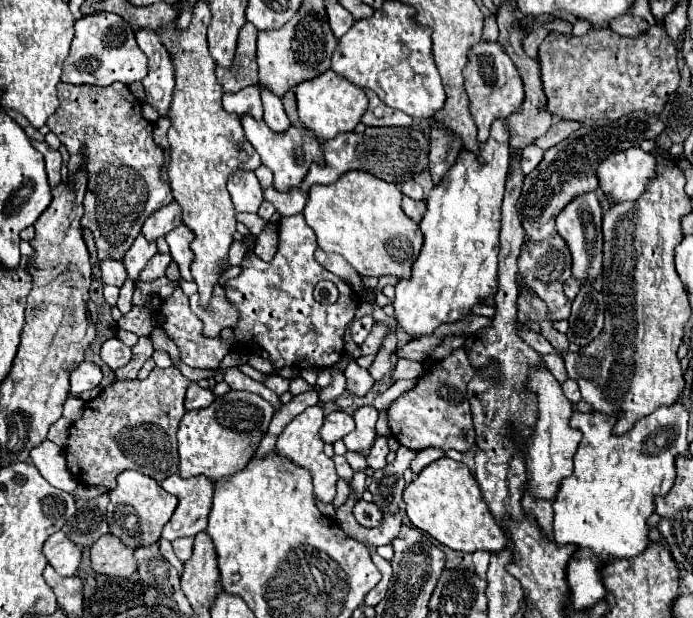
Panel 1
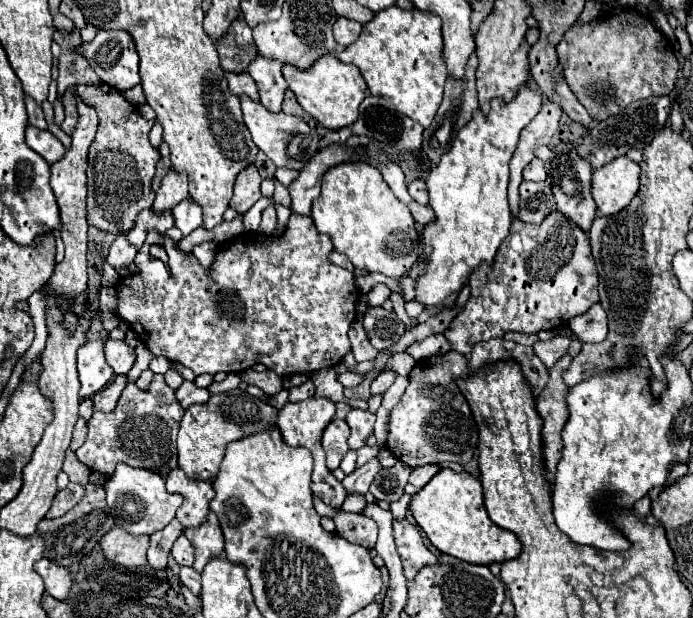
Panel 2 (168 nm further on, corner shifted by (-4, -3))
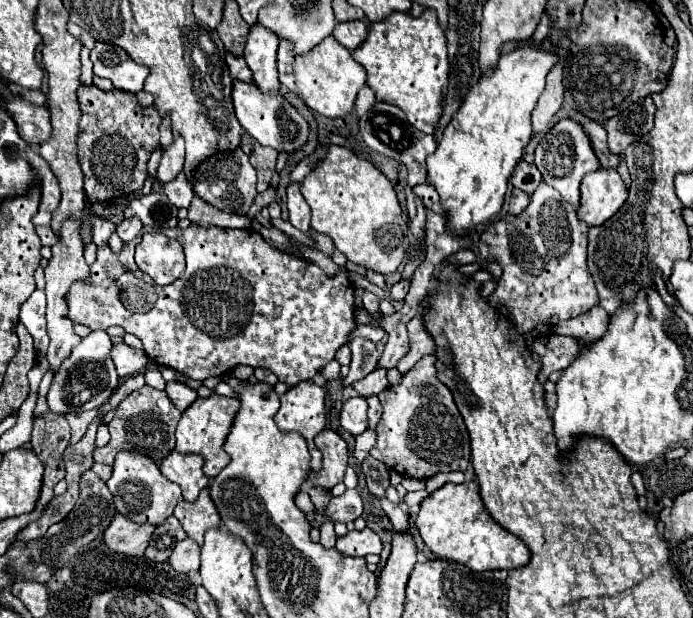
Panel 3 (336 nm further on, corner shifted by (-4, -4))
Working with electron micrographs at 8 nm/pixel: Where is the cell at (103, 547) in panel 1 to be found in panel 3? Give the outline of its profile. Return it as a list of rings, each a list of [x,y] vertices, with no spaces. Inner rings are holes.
[[[117,513],[105,531],[105,545],[115,553],[143,557],[145,549],[149,547],[153,529],[153,525],[135,525],[133,521],[127,521],[127,517]]]

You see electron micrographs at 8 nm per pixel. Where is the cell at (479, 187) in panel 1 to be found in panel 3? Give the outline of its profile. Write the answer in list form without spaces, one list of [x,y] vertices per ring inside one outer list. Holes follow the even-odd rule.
[[[539,43],[501,53],[493,71],[481,75],[471,93],[463,97],[459,113],[449,121],[435,153],[427,157],[427,179],[441,195],[449,229],[455,235],[473,233],[477,225],[489,221],[501,209],[509,175],[533,135],[531,111],[545,89],[547,73],[557,61],[557,53],[545,51]]]

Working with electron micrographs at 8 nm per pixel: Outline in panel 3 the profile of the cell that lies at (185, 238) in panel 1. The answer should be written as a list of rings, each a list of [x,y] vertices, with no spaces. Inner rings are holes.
[[[183,171],[179,173],[179,177],[175,177],[175,181],[169,181],[167,185],[163,185],[163,191],[171,199],[171,203],[177,205],[177,207],[185,207],[187,209],[191,199],[193,199],[193,189],[187,183],[187,177],[185,177]]]

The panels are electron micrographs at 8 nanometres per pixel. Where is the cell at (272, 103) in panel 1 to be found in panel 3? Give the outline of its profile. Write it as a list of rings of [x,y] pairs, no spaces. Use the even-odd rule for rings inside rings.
[[[259,23],[251,25],[243,55],[253,71],[255,83],[263,91],[277,91],[281,85],[277,79],[277,47],[279,37],[275,37],[271,29],[263,29]]]

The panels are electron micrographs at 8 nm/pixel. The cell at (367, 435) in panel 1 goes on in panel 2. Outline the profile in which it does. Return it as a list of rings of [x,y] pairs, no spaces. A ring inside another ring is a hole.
[[[353,408],[345,422],[351,428],[351,436],[349,436],[349,448],[351,450],[359,450],[365,446],[367,438],[373,434],[373,424],[375,424],[375,414],[371,414],[369,410],[359,410]]]

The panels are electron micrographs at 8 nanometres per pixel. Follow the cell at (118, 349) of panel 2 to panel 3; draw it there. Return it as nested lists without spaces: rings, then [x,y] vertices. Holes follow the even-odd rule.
[[[117,343],[113,345],[111,349],[111,357],[115,361],[115,367],[117,367],[117,373],[119,377],[131,377],[135,373],[143,373],[145,371],[145,365],[147,365],[147,355],[145,351],[137,351],[125,343]]]

